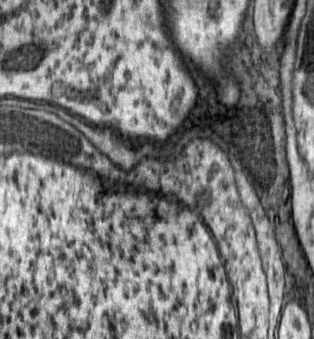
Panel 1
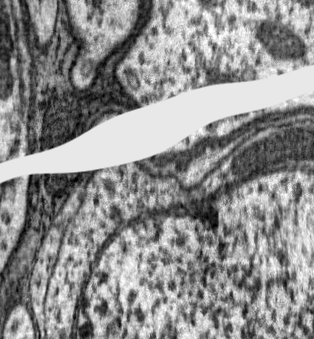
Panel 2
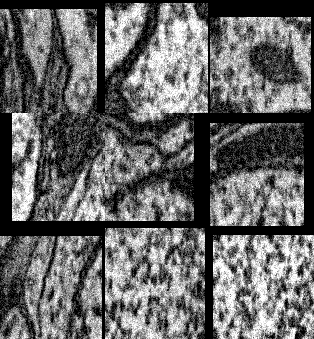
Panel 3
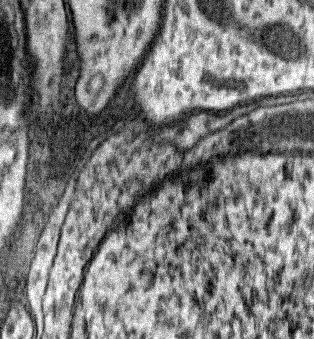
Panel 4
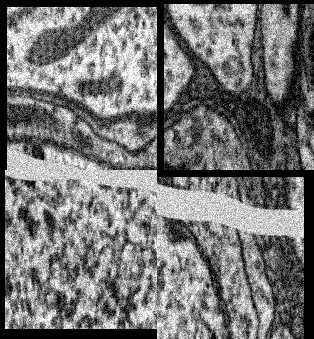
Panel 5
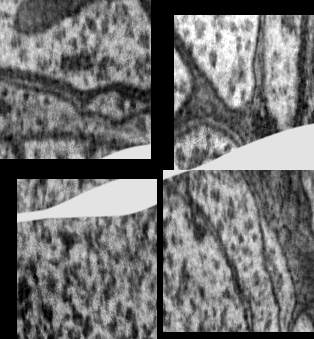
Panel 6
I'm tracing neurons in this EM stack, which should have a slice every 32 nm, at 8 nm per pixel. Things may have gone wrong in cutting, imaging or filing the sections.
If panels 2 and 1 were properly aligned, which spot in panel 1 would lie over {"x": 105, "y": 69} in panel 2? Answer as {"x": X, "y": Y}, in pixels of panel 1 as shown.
{"x": 204, "y": 88}

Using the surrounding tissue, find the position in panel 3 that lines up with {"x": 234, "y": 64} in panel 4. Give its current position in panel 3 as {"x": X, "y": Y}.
{"x": 228, "y": 87}

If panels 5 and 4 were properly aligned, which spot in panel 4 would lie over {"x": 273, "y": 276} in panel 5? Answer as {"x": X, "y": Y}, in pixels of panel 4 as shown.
{"x": 28, "y": 257}

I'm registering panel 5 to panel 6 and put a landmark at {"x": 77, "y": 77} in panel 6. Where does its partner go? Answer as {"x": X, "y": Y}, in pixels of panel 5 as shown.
{"x": 95, "y": 101}

